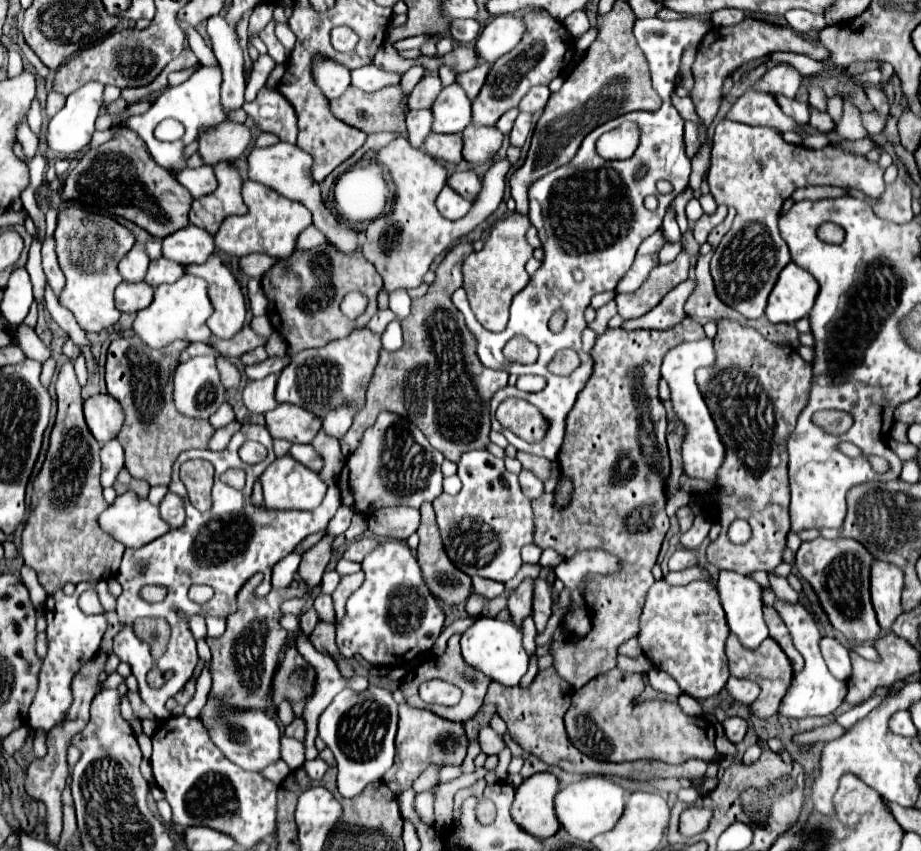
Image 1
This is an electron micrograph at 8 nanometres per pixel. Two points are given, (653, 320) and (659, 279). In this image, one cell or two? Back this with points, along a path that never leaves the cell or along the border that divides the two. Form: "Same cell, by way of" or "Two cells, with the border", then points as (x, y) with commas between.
Two cells, with the border (624, 321), (646, 315), (662, 301), (662, 298), (670, 290), (673, 290), (678, 284), (688, 279)

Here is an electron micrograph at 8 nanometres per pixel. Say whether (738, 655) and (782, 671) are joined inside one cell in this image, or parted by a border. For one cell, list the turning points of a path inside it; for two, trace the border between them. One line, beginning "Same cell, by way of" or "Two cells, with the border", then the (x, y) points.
Same cell, by way of (760, 660)

